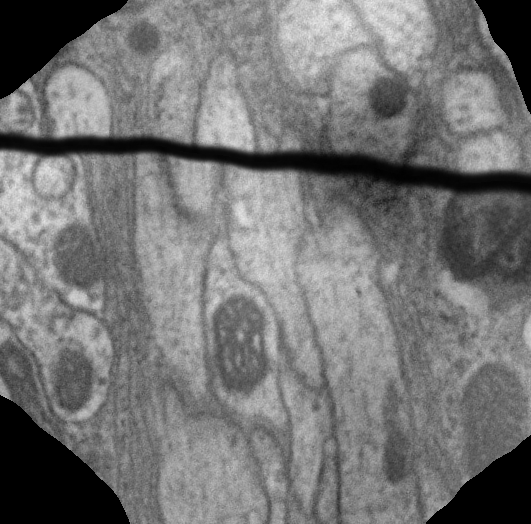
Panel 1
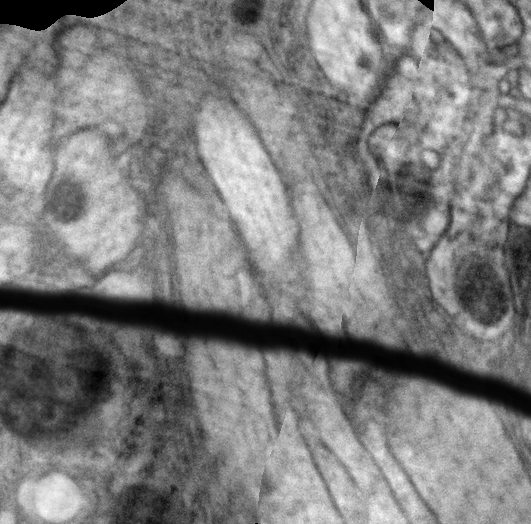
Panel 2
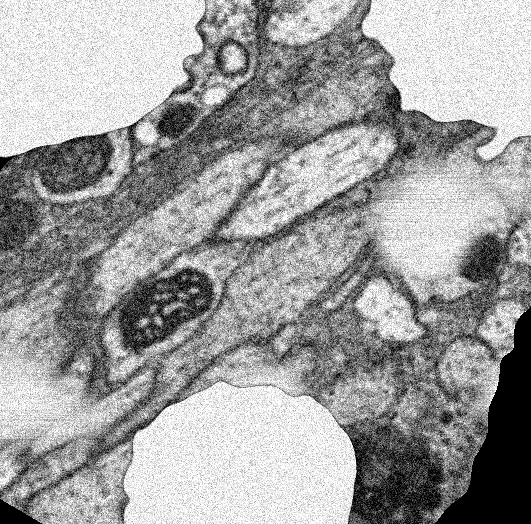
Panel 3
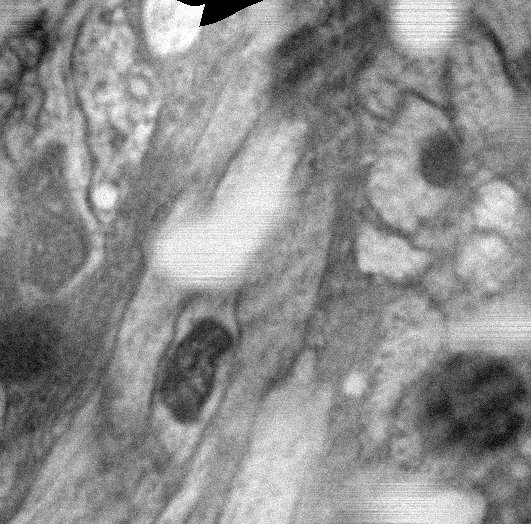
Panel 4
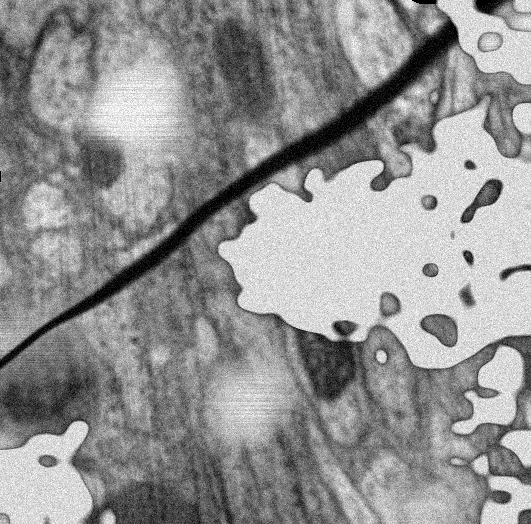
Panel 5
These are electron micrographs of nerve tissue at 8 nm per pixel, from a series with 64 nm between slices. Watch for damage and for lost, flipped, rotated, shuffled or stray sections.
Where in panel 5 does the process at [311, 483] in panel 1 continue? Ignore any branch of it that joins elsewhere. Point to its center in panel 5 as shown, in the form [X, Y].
[352, 507]

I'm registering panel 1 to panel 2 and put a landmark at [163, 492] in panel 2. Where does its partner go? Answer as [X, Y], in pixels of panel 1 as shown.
[459, 394]

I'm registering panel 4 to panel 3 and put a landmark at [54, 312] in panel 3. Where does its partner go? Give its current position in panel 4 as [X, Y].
[103, 426]

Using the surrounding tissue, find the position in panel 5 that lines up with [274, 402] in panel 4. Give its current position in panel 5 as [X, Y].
[237, 371]

